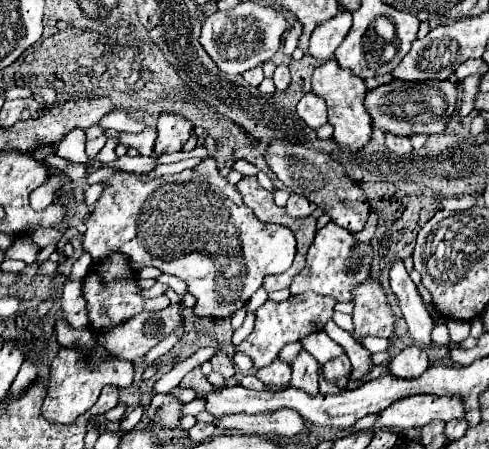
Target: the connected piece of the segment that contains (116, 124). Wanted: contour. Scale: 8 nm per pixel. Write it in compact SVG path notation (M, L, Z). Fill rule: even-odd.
M118 111L108 113L108 115L104 115L104 119L100 119L100 121L98 121L98 125L100 125L100 127L104 127L104 129L132 131L132 133L140 133L140 131L146 127L142 121L136 121L136 119L128 117L128 113L126 113L126 111L122 111L122 113L118 113Z

